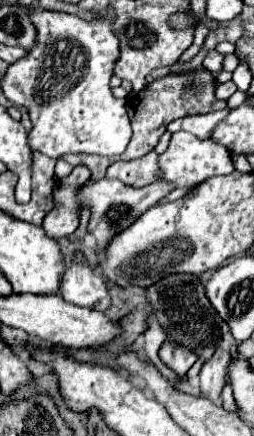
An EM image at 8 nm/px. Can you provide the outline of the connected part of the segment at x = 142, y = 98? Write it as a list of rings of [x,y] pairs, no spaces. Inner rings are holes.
[[[202,66],[201,69],[192,73],[165,75],[161,79],[155,79],[143,91],[139,91],[129,103],[131,111],[133,111],[133,117],[131,117],[133,137],[129,141],[129,147],[121,155],[121,159],[139,159],[139,157],[147,155],[149,151],[153,151],[155,145],[159,143],[159,137],[165,133],[167,125],[179,117],[225,109],[227,101],[221,101],[215,97],[215,89],[217,89],[215,75]]]

